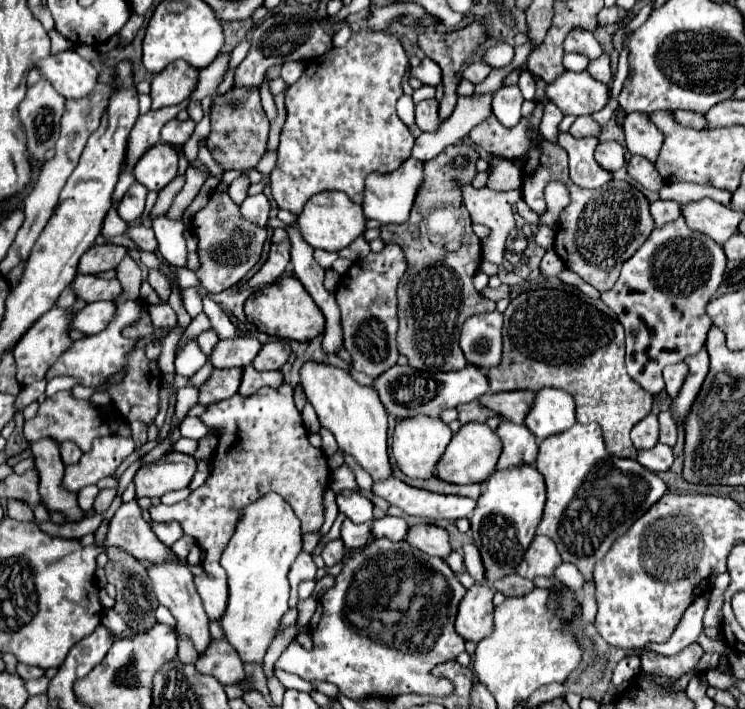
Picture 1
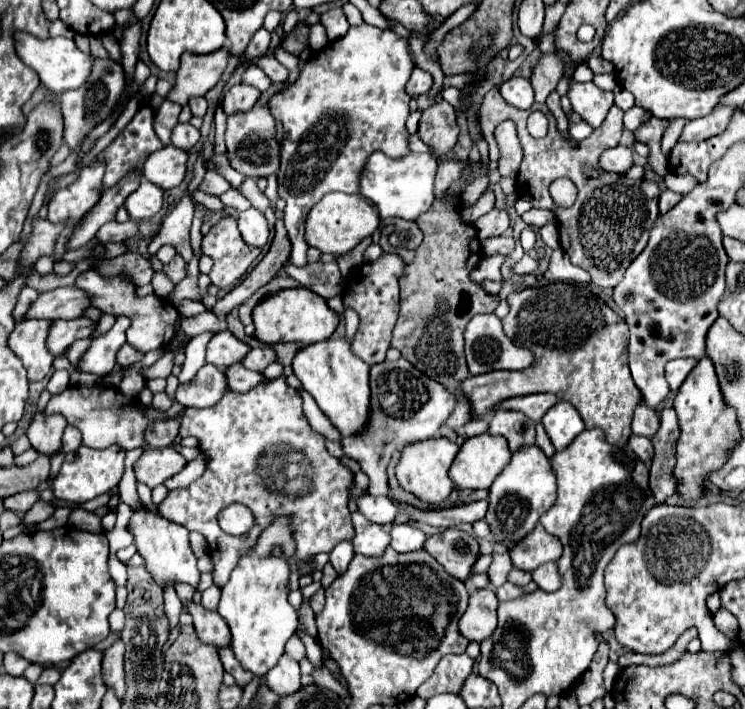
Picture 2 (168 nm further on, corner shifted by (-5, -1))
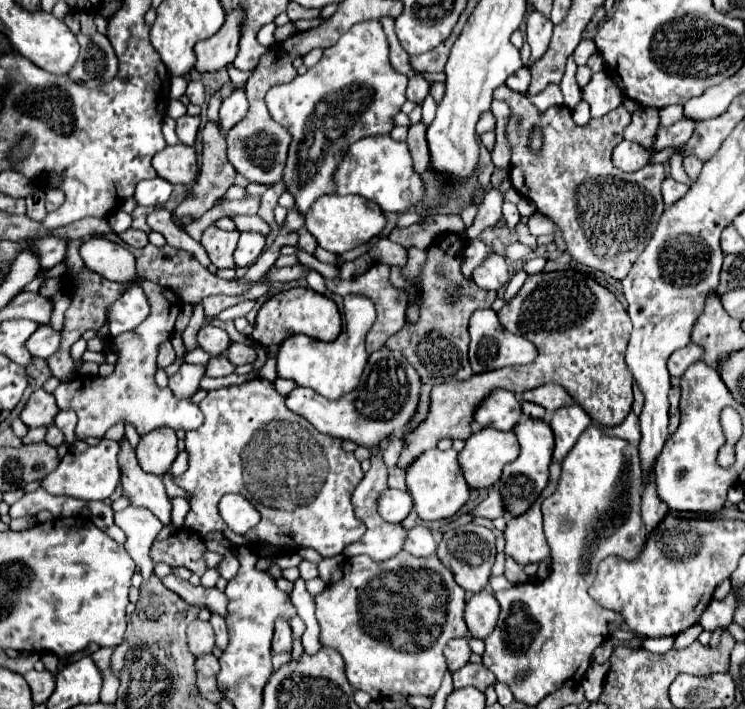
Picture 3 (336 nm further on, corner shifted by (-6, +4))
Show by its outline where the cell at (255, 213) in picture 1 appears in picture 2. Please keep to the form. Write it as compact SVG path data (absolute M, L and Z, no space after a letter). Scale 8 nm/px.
M250 207L238 215L238 229L246 243L252 243L254 247L264 247L268 241L268 221L262 211L256 207Z

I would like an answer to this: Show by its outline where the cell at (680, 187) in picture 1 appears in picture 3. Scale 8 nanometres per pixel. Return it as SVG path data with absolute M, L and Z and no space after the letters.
M683 156L683 168L685 168L685 172L687 172L693 180L697 180L697 176L699 176L699 172L701 172L701 168L703 168L703 162L701 162L697 156Z

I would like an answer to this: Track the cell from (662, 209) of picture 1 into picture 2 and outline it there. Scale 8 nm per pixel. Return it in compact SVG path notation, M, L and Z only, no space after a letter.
M662 191L660 193L660 213L666 215L674 205L678 205L680 199L682 199L682 195L678 195L674 191Z

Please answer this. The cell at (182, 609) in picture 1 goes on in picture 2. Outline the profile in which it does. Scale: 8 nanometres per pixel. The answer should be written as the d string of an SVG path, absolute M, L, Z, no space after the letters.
M148 507L142 511L134 511L130 519L130 531L134 535L138 553L146 561L146 571L152 575L152 579L160 585L176 585L176 583L188 583L194 589L200 583L200 571L196 567L196 557L188 543L188 529L176 523L170 523L158 515L156 509Z

